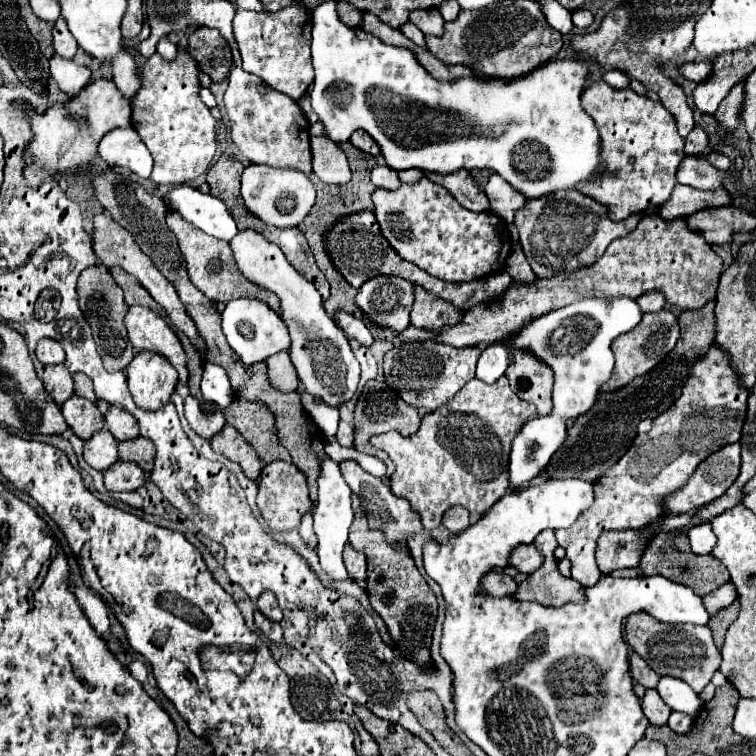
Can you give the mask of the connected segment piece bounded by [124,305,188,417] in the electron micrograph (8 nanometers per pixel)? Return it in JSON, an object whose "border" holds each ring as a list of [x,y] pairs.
{"border":[[[140,305],[130,307],[124,321],[126,321],[128,337],[136,351],[152,351],[161,354],[180,373],[180,381],[172,399],[176,403],[178,415],[182,417],[184,415],[182,401],[188,395],[188,385],[186,385],[188,371],[186,371],[186,355],[176,333],[168,327],[168,323],[158,313]]]}

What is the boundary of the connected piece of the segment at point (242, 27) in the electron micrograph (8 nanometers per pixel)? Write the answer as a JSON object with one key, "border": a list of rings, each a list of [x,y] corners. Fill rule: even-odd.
{"border":[[[286,7],[276,13],[254,13],[238,9],[234,17],[234,39],[242,57],[242,69],[258,75],[268,87],[298,101],[314,79],[310,63],[310,13],[298,7]]]}

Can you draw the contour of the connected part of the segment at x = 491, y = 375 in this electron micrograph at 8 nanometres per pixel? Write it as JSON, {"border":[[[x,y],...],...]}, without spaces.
{"border":[[[502,341],[488,345],[480,359],[478,359],[478,369],[476,369],[476,377],[482,379],[483,382],[495,383],[505,371],[510,363],[510,351],[502,345]]]}

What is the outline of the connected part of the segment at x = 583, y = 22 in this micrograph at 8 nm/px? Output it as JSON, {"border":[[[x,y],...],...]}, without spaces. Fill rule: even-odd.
{"border":[[[578,9],[578,11],[572,13],[572,21],[574,21],[574,25],[578,29],[588,29],[592,25],[592,21],[594,21],[594,15],[590,11],[586,11],[586,9]]]}

